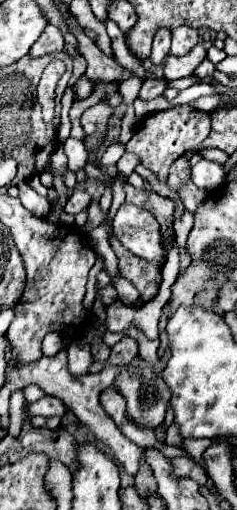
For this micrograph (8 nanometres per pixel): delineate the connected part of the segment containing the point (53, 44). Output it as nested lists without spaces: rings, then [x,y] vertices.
[[[49,24],[45,28],[45,34],[41,34],[41,38],[33,44],[33,48],[31,48],[29,54],[33,58],[37,58],[37,56],[45,56],[45,54],[55,54],[55,52],[67,52],[65,38],[63,38],[59,26]]]

